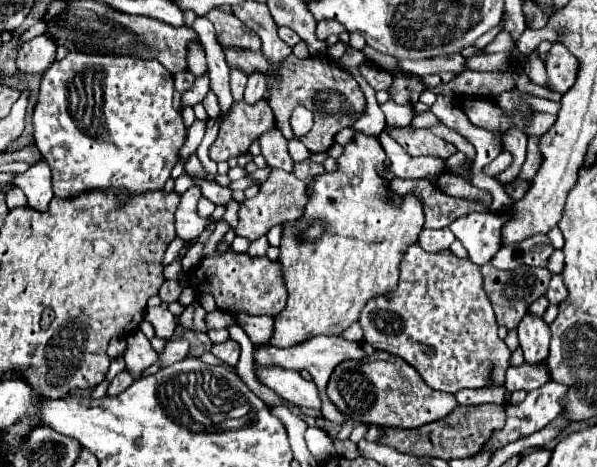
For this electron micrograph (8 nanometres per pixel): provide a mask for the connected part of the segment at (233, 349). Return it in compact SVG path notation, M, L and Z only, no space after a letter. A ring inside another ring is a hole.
M228 339L226 343L218 343L218 345L212 345L212 355L218 357L220 361L224 361L228 367L234 367L238 363L238 357L240 357L240 345L232 339Z

